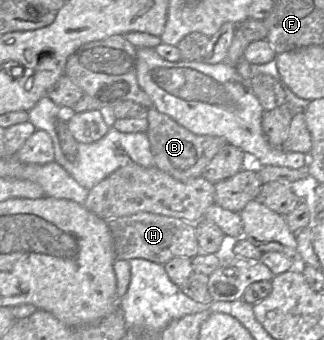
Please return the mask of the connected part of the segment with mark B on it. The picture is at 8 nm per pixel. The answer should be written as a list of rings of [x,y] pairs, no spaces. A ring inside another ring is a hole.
[[[155,108],[148,109],[147,120],[146,134],[155,166],[180,181],[202,176],[204,169],[213,157],[227,144],[227,141],[222,137],[192,133],[170,116]]]

